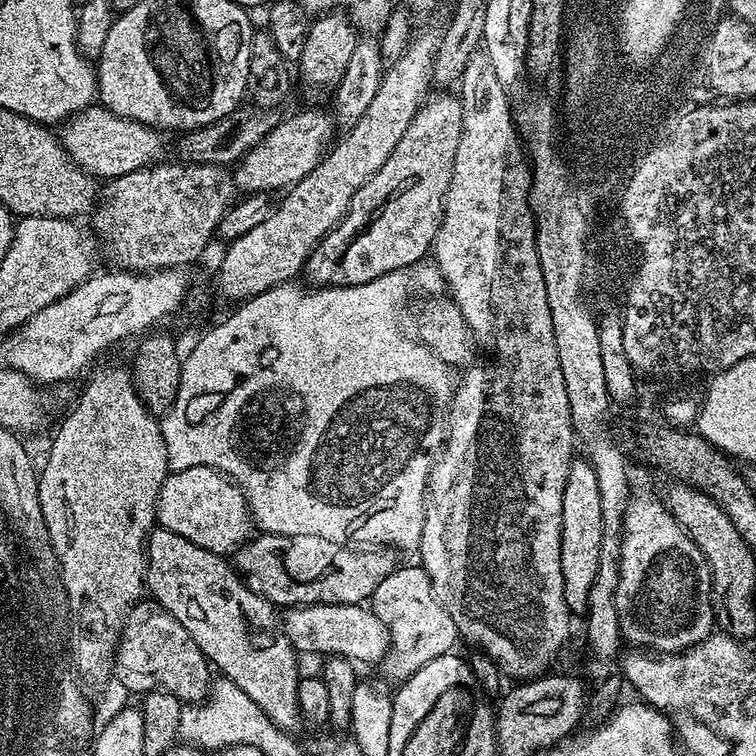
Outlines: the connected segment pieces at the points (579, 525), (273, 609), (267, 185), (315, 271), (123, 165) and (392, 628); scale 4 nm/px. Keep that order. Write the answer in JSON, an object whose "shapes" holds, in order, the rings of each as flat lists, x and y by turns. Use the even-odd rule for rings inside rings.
{"shapes":[[[573,459,568,465,566,490,562,490,562,542,560,543,562,590,569,613,584,614,588,611,590,586,594,586,594,578,598,574,603,537,602,493,598,490,598,474,594,474,587,460]],[[162,527,153,529,145,544,145,556,147,593,164,609,170,610,170,614,174,614,174,618,178,618,182,626,186,626,186,634,190,634,190,638,198,642,198,650,202,650,209,665,215,671,217,668,220,671,217,673,223,679,234,682,234,686,244,691,262,709,262,714,266,714,266,718,270,718,270,722,274,722,279,728,292,730,296,723,301,722,299,684,302,671,296,665,298,653,283,630,277,605,256,593,235,567,229,561,228,564,224,561,227,559,221,553,194,546,194,542,182,538,182,534,174,534,174,530]],[[308,108,301,116,283,117,282,122,266,133,263,140,260,140,253,148,238,161,234,168,234,184,241,188,241,193,259,192,261,190,287,190,296,184,298,180,306,178,310,170,318,166,318,162,328,151,333,143,332,128,334,132,334,120,331,115,324,116,320,108]],[[440,90,437,93,437,96,429,95,420,105,419,110,410,122,410,126,406,126,406,134,402,134,398,146,394,146,394,154,390,154,390,158,386,158,386,163,382,165,382,170,378,170,378,174,374,174,374,178,370,178,370,182,366,182,366,186,362,186,362,190,358,190,358,194,354,194,354,198,348,207,348,213,319,240,315,250,308,255,306,276,313,280,313,285,337,288,350,284,365,284,387,272,411,268,413,264,421,263,431,253,432,243,438,234,438,226,442,222,444,195,450,184,450,174,454,174,454,154,458,154,458,138,462,138,462,118,464,117,464,106,459,95,448,90]],[[103,106,84,108,63,121,64,132,59,133,60,143,69,156,86,172,105,181,130,174,139,168,149,167,161,159,164,140,159,131,148,125,122,118],[104,176,104,177,103,177]],[[397,566,374,590,370,601,370,609,389,628,389,650,382,661,383,679,391,682,403,682,412,677,426,662,434,662,434,658,447,656,458,644,458,633,454,620,440,605,440,599,434,594,432,580,424,568,413,566,404,568]]]}

